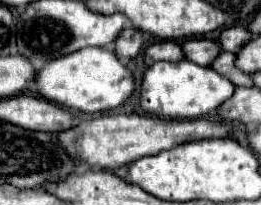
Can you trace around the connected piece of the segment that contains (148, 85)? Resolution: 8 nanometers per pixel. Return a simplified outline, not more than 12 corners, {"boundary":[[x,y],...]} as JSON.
{"boundary":[[154,62],[140,106],[170,120],[208,116],[234,94],[212,68]]}

